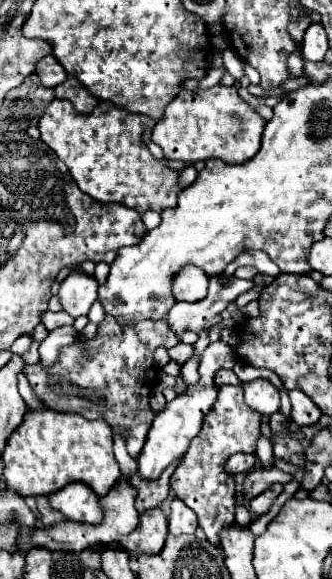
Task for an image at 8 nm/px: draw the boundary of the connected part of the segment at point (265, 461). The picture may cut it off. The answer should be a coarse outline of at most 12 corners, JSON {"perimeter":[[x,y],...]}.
{"perimeter":[[259,437],[257,451],[263,469],[273,465],[273,447],[267,437]]}

